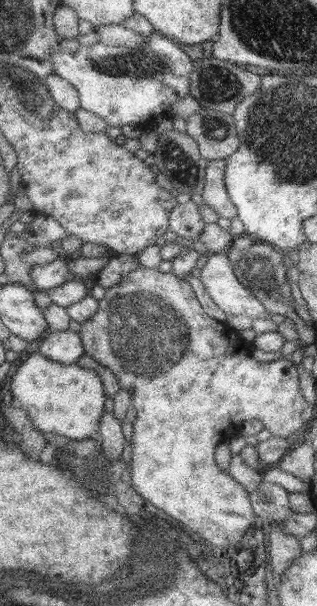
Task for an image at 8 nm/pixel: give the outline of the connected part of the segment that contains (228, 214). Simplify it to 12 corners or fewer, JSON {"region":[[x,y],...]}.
{"region":[[225,160],[208,161],[202,203],[218,217],[236,209],[224,184]]}

